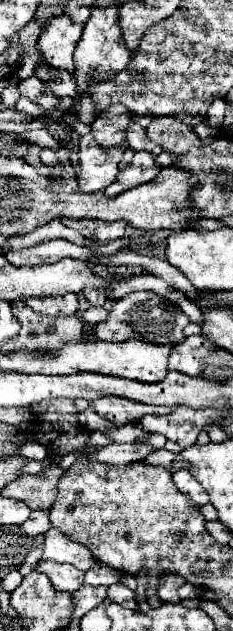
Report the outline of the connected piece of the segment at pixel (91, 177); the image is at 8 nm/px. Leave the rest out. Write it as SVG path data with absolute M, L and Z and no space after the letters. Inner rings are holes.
M92 133L81 136L79 145L82 145L82 154L80 154L80 166L76 174L78 188L82 192L104 190L108 184L116 180L118 162L124 154L122 146L106 154L102 146L94 140Z

